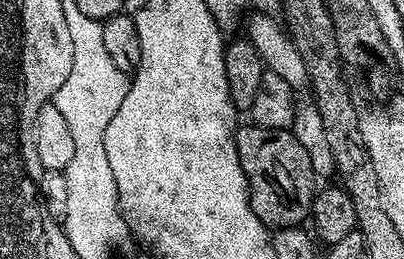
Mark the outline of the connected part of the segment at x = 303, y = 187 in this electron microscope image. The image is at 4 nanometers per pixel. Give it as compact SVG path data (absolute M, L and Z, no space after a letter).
M243 126L238 132L236 149L250 190L250 204L263 225L267 229L277 229L305 224L311 218L316 176L312 161L308 161L308 152L294 134L289 129Z

